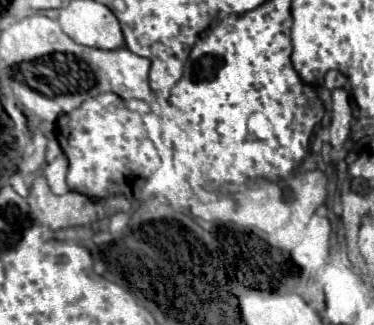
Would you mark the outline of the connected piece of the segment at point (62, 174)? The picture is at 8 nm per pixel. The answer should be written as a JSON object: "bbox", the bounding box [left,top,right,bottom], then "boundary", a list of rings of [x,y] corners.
{"bbox":[44,156,70,194],"boundary":[[[58,156],[54,162],[50,162],[44,170],[44,176],[48,180],[48,186],[52,188],[54,194],[66,194],[70,188],[66,184],[66,174],[68,174],[68,160],[66,156]]]}

